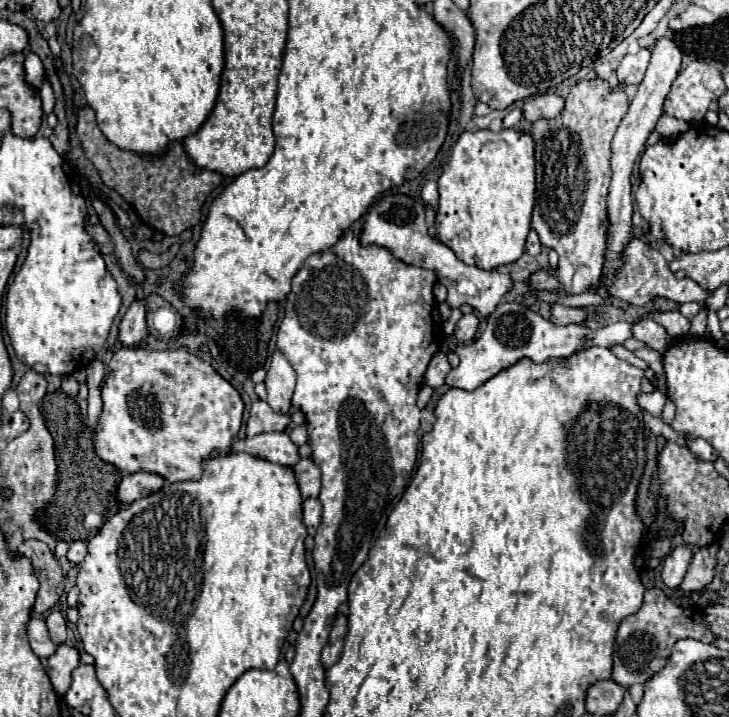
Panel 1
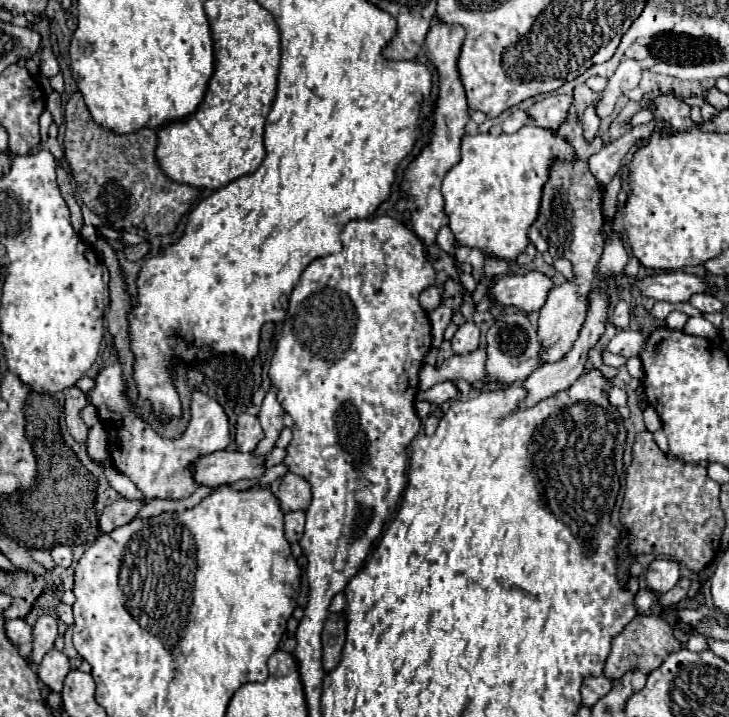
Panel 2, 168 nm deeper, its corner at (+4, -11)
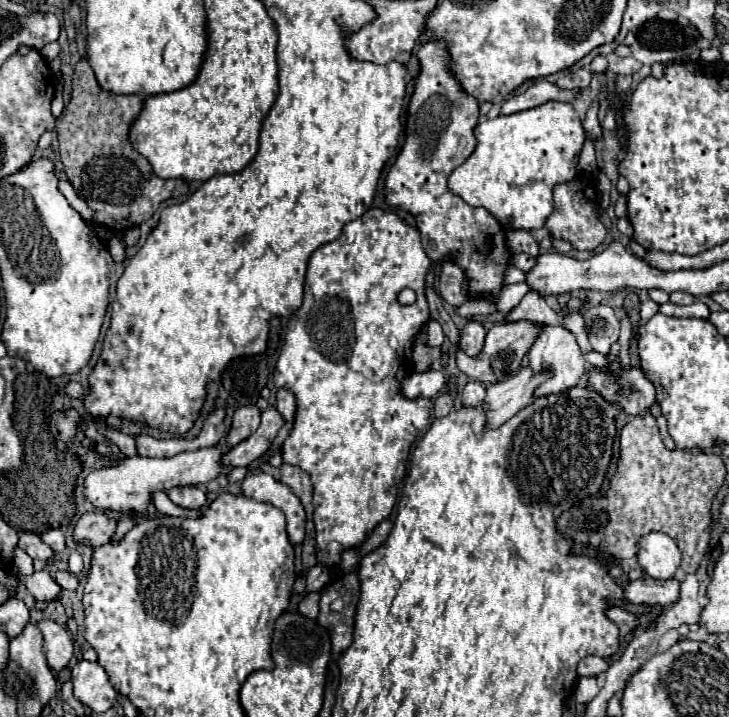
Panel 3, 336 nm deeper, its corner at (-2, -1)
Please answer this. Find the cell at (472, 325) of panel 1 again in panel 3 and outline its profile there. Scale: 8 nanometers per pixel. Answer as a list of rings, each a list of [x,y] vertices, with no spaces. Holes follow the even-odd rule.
[[[469,322],[469,324],[463,328],[463,332],[461,332],[461,350],[463,350],[467,356],[471,356],[471,358],[479,356],[481,350],[483,350],[485,334],[487,334],[487,332],[485,332],[485,328],[483,328],[479,322]]]

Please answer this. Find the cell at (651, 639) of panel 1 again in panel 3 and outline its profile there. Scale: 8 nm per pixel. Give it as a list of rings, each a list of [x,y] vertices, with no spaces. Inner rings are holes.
[[[609,608],[607,610],[607,618],[613,620],[617,626],[619,626],[619,632],[621,632],[621,638],[627,636],[629,630],[633,630],[637,626],[637,616],[625,612],[623,608]]]

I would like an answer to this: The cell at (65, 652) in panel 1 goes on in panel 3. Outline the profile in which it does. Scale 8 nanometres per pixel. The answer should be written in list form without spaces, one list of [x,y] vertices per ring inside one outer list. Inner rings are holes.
[[[41,620],[37,622],[41,634],[43,634],[43,654],[47,658],[49,668],[55,672],[63,670],[71,656],[73,656],[73,638],[65,630],[65,626],[59,626],[53,620]]]

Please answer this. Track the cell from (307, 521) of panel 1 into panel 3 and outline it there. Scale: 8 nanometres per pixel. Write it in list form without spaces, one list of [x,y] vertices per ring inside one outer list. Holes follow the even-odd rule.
[[[253,472],[247,474],[241,482],[241,494],[259,500],[259,502],[267,502],[273,504],[275,508],[279,508],[285,514],[287,520],[287,534],[289,534],[289,542],[291,544],[301,544],[303,536],[305,536],[305,510],[301,500],[279,480],[275,480],[273,476],[265,474],[265,472]]]

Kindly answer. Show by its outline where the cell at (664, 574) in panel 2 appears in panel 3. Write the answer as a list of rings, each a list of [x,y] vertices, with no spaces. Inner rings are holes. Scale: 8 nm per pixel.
[[[651,532],[639,540],[637,562],[651,578],[667,580],[673,578],[675,570],[679,568],[681,552],[673,538],[663,532]]]

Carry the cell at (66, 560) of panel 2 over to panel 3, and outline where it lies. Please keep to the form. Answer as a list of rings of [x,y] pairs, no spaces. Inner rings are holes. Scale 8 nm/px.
[[[47,530],[39,536],[49,548],[53,548],[55,552],[61,552],[65,548],[65,536],[61,530]]]

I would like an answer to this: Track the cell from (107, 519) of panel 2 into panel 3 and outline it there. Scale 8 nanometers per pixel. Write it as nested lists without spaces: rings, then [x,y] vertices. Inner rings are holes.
[[[95,510],[95,512],[87,512],[81,514],[81,518],[77,520],[75,528],[73,528],[73,540],[77,544],[85,544],[85,546],[103,546],[111,540],[113,532],[115,532],[117,522],[113,518],[109,518],[105,512]]]

